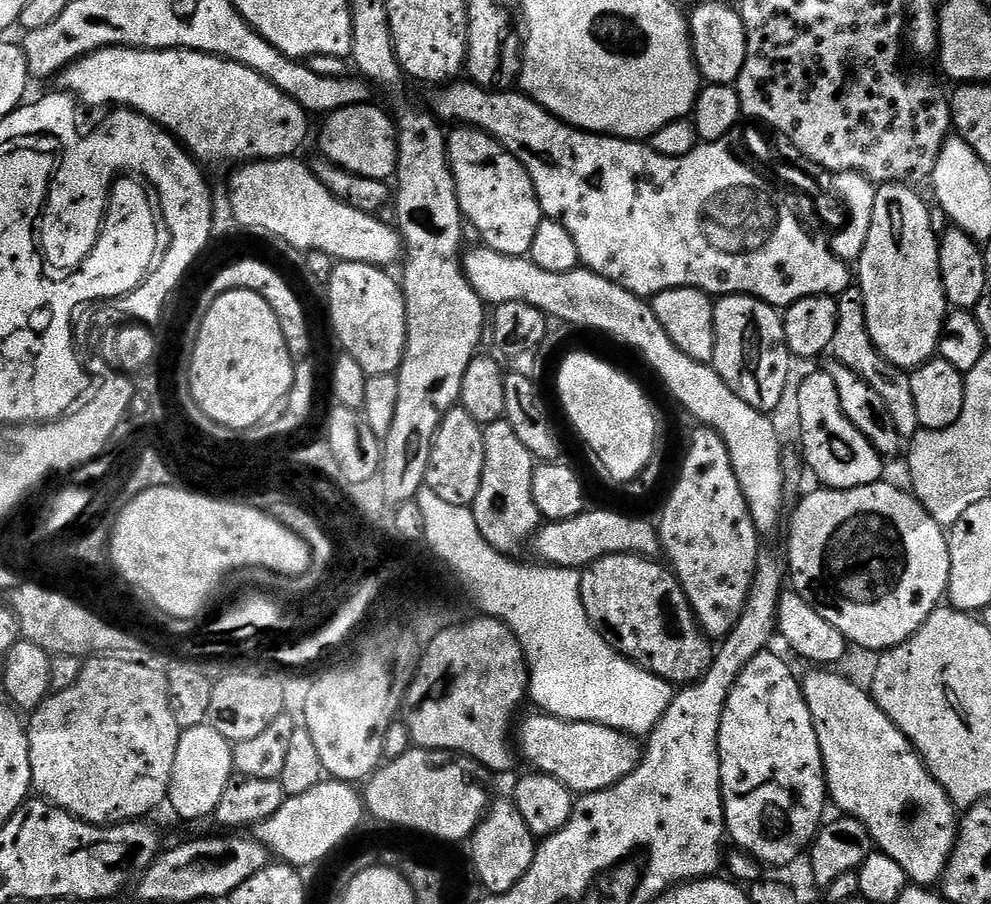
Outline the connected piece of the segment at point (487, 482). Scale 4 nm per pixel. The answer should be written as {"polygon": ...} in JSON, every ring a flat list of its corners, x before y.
{"polygon":[[508,420,490,422,483,425,483,429,486,462,482,466,482,486,478,486,478,498,474,498,470,507,482,538,501,555,512,558,517,555,515,552,523,550,527,540,529,543,535,537,542,524,538,506,534,506,534,457,522,446]]}

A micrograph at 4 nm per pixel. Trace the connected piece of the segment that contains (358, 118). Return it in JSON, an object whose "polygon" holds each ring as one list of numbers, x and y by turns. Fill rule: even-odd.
{"polygon":[[365,102,327,113,325,120,328,121,320,128,319,155,340,168,362,174,362,178,388,180,396,171,396,126,391,115,388,117,382,109,371,108,370,105,371,103]]}

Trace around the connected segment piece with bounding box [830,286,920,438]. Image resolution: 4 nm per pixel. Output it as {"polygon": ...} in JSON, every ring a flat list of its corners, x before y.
{"polygon":[[850,286,838,297,838,326,834,330,834,342,830,349,831,355,840,364,845,364,858,378,862,378,873,390,878,398,886,402,886,410,890,410,890,418,899,430,901,437,911,438,920,428,918,410,914,407,914,390,910,390,911,375,905,369,894,366,874,346,866,326,864,313,864,299,859,287]]}

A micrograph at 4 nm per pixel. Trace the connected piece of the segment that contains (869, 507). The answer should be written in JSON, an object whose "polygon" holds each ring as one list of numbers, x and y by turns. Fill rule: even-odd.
{"polygon":[[881,482,862,486,861,488,851,488,850,490,819,490,812,492,796,508,796,513,792,516,792,533,788,536,788,556,786,552,786,568,790,573,790,584,794,587,795,595,801,596,830,626,837,628,849,645,860,648,869,648,873,654,879,654,889,648,897,648,902,642,909,640,914,633,926,622,926,618,934,609,941,607,948,591,950,582,950,550,948,549,948,538,945,529,936,519,920,505,911,491,903,492,900,488,895,488,892,484]]}

